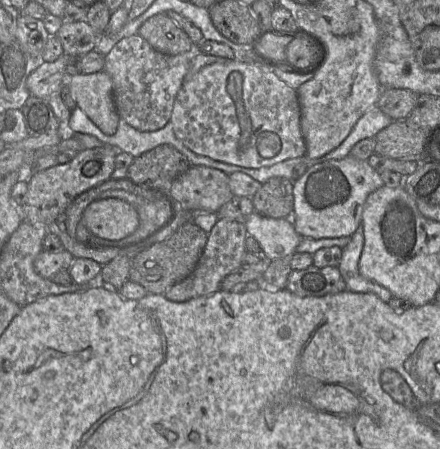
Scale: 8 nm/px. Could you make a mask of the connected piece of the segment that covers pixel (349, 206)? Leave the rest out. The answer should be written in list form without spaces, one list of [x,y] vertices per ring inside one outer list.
[[[349,154],[340,160],[329,160],[309,168],[293,184],[294,209],[291,220],[302,239],[327,239],[352,236],[361,224],[362,212],[367,197],[384,186],[380,175],[367,162]]]

